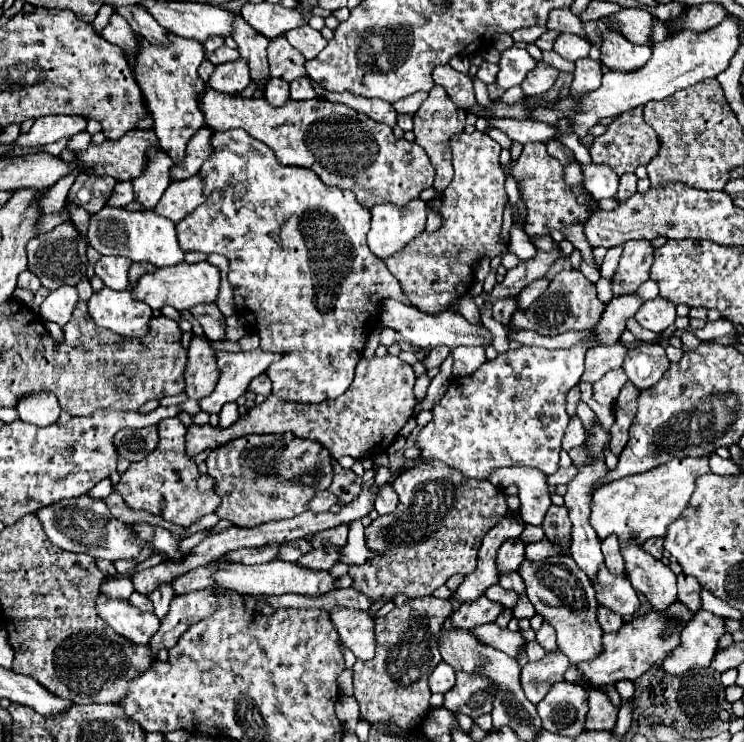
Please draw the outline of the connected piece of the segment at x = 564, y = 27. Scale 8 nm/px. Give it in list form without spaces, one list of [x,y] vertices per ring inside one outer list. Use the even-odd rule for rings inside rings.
[[[560,8],[560,10],[552,10],[548,24],[550,30],[558,30],[558,32],[570,32],[570,34],[578,34],[582,38],[586,38],[590,42],[590,38],[584,32],[584,24],[580,20],[580,16],[572,14],[568,8]]]

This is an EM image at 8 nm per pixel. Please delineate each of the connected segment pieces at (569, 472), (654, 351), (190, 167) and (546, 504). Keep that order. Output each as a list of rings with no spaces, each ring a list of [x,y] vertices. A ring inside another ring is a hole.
[[[576,466],[570,468],[558,468],[556,474],[548,476],[548,484],[568,484],[574,478],[574,472],[578,472]]]
[[[638,338],[630,344],[636,344],[636,348],[628,352],[622,368],[638,390],[646,390],[662,378],[670,366],[670,360],[666,358],[666,352],[660,344],[642,342]]]
[[[200,128],[196,132],[196,136],[190,140],[188,144],[188,150],[186,150],[186,158],[180,166],[172,166],[170,170],[170,176],[172,180],[184,180],[184,178],[190,178],[194,176],[200,166],[210,158],[212,154],[212,132],[208,128]]]
[[[498,468],[494,476],[490,476],[494,486],[500,484],[516,484],[520,496],[520,516],[526,524],[542,524],[546,510],[552,506],[546,476],[536,468]]]

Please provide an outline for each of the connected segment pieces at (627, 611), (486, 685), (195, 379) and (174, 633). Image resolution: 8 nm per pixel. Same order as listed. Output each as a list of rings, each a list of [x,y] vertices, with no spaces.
[[[604,564],[598,570],[596,580],[592,582],[596,590],[598,604],[604,604],[612,612],[618,612],[622,616],[632,616],[640,608],[640,600],[636,590],[630,584],[628,576],[612,574]]]
[[[456,672],[456,684],[444,694],[444,706],[452,712],[478,718],[492,712],[494,684],[482,672]]]
[[[192,336],[190,348],[188,348],[188,364],[186,364],[186,372],[184,372],[184,392],[178,396],[170,396],[170,398],[162,398],[160,404],[168,406],[168,404],[182,404],[184,400],[202,400],[206,396],[210,396],[210,392],[214,390],[214,384],[218,382],[220,376],[220,368],[216,366],[214,360],[214,348],[208,344],[208,338],[200,338],[200,336]]]
[[[210,588],[176,596],[170,604],[170,612],[166,620],[162,620],[160,630],[150,640],[152,658],[156,658],[158,650],[172,648],[190,624],[210,616],[214,608],[216,608],[216,596],[210,592]]]

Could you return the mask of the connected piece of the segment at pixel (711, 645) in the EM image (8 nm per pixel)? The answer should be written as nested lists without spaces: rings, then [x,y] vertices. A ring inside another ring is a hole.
[[[706,610],[696,612],[696,616],[682,630],[680,646],[672,652],[670,658],[666,658],[662,668],[672,676],[688,672],[696,666],[708,668],[722,634],[726,634],[724,618],[714,616]]]

